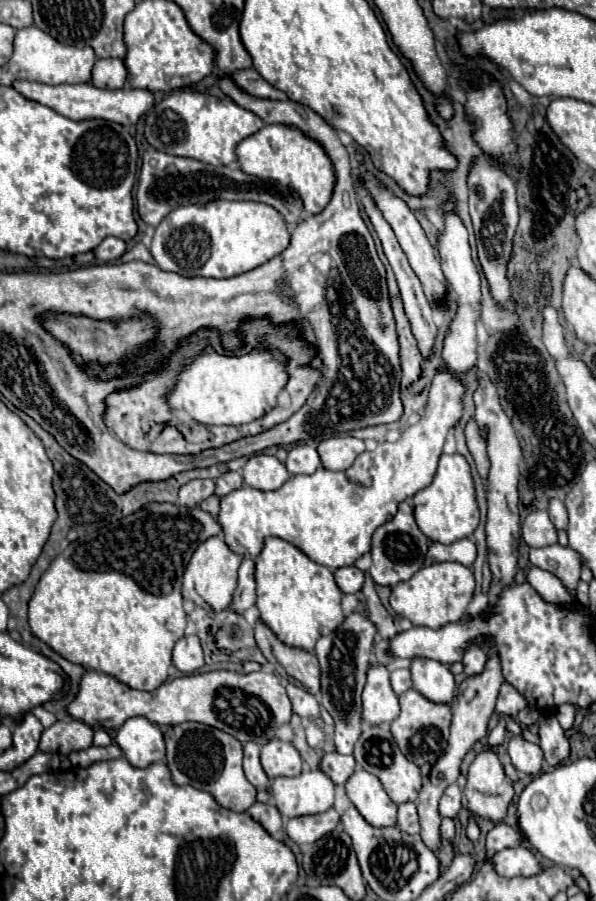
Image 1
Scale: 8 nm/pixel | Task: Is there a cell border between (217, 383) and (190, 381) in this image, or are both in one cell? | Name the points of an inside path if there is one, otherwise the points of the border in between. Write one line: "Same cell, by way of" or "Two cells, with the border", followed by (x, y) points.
Same cell, by way of (200, 371)

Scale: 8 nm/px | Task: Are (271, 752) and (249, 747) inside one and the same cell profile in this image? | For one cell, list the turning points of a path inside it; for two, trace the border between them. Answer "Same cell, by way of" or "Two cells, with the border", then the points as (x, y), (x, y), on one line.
Two cells, with the border (261, 747), (259, 755), (260, 762), (262, 768), (264, 769), (264, 772), (266, 772), (268, 778), (271, 779)

